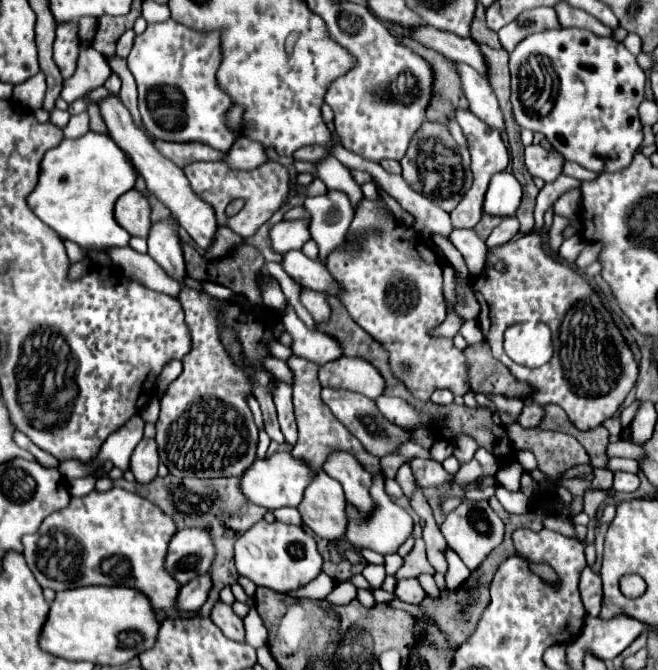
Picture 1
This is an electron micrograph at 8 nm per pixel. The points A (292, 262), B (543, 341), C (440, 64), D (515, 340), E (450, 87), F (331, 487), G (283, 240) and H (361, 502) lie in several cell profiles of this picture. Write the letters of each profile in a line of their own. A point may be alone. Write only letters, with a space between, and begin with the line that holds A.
A
B D
C E
F
G
H

